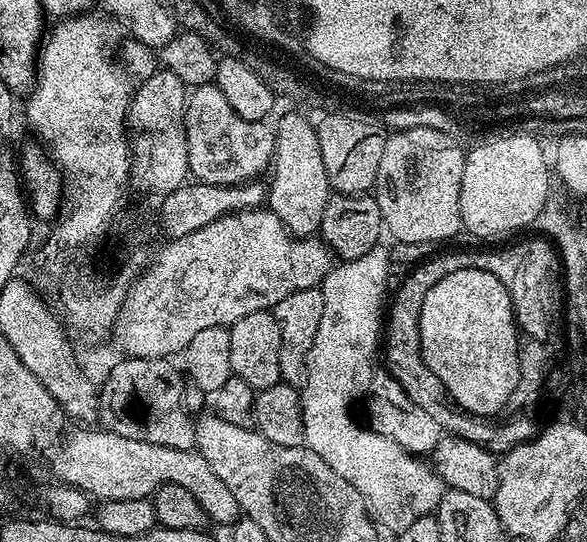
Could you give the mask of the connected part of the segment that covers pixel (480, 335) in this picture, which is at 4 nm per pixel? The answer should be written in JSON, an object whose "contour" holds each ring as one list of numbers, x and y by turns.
{"contour":[[460,269,451,271,446,277,438,276,434,285,427,288,427,299,419,315,419,335,421,336,421,354,435,371,439,383,443,383,454,405,474,417,482,419,496,418,501,408,509,405,512,392,519,383,520,359,518,357,518,327,514,321,512,301,508,297,507,287,482,269]]}

